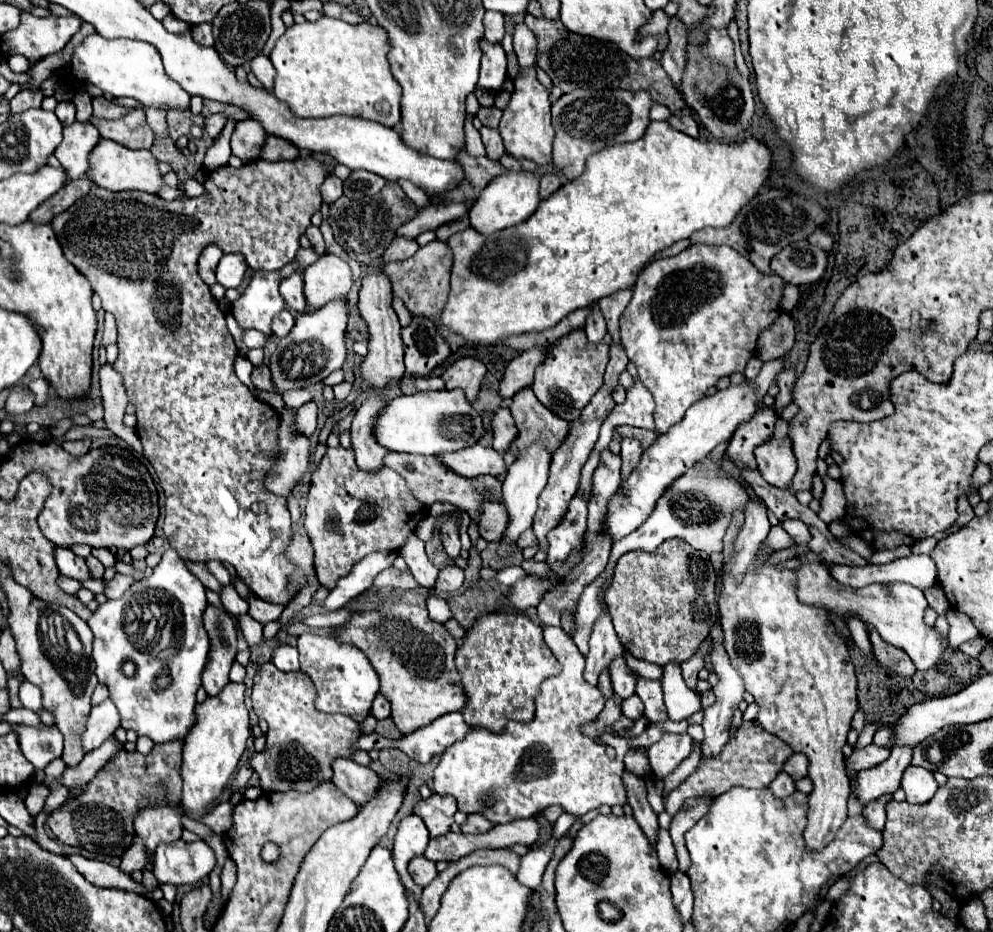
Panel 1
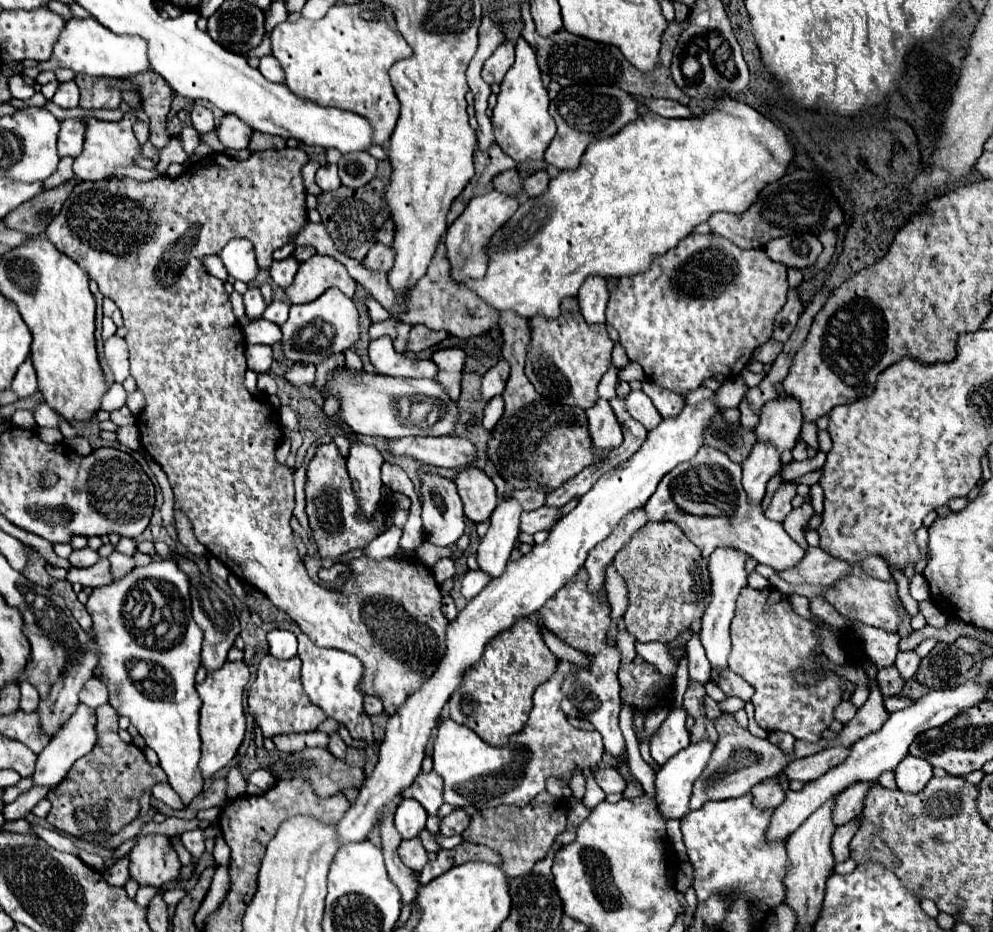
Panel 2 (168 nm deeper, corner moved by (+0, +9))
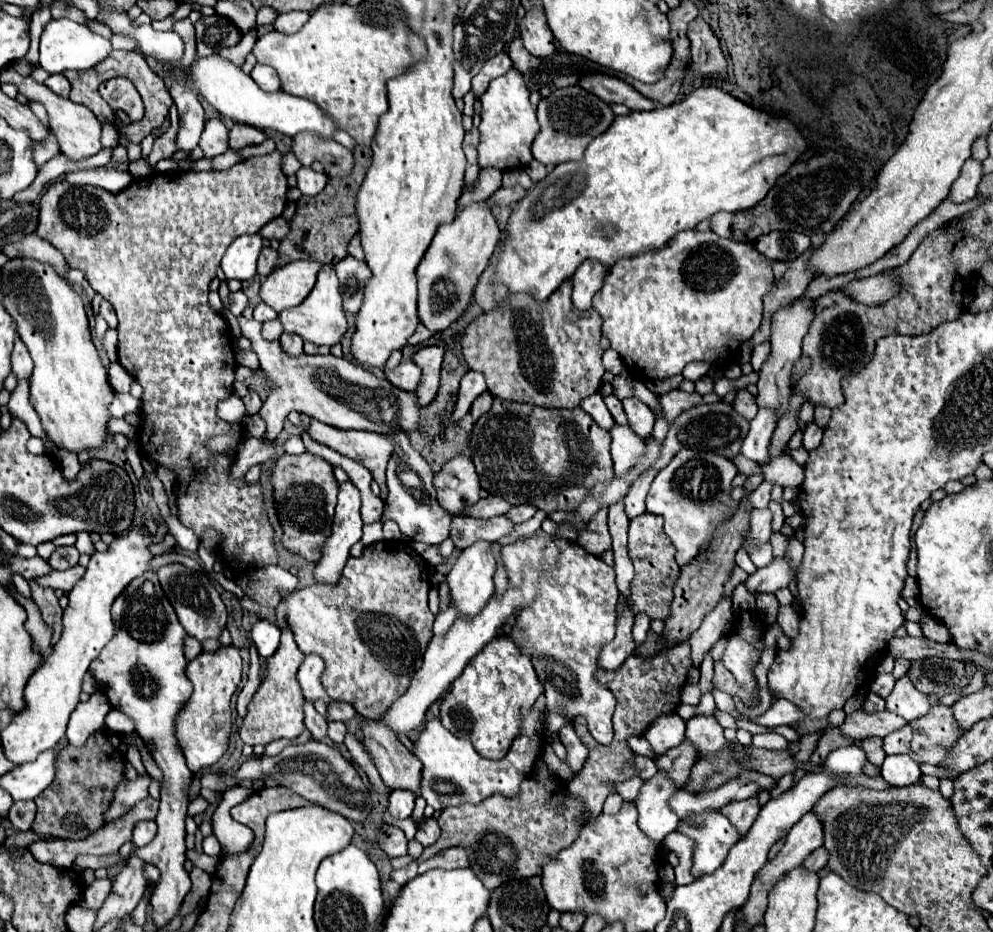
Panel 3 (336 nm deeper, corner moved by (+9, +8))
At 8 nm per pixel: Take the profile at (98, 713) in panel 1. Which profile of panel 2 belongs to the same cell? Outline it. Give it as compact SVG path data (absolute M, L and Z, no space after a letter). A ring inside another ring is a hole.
M79 703L77 711L71 715L71 719L57 731L57 735L53 735L51 743L39 755L37 765L35 765L35 773L33 773L35 785L57 785L57 783L61 783L61 779L69 773L71 765L79 757L83 757L85 753L89 753L89 749L93 749L93 745L97 743L95 721L97 721L95 719L95 709Z

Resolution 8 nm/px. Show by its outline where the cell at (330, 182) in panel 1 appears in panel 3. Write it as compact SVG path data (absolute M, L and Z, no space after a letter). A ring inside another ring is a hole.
M300 168L296 178L298 178L298 190L304 196L316 196L326 186L326 176L314 172L312 168Z

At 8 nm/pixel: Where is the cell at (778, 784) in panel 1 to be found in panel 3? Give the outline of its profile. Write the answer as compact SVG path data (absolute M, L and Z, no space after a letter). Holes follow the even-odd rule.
M748 798L748 800L740 800L740 802L730 802L728 806L720 808L720 814L724 814L736 826L740 838L750 830L750 826L756 820L758 812L760 812L760 806L758 806L756 798Z

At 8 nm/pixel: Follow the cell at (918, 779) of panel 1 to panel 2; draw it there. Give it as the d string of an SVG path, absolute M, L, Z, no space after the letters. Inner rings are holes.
M907 755L895 769L895 779L901 791L905 793L919 793L933 777L933 767L925 759L917 759Z

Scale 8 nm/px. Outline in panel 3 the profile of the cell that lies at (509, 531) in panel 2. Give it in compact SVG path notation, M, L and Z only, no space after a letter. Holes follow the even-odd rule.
M476 542L470 548L462 550L454 568L446 576L448 586L450 586L450 602L458 612L458 618L474 618L480 614L480 610L488 604L488 598L494 594L494 582L492 576L496 572L496 562L490 552L492 544L490 542Z

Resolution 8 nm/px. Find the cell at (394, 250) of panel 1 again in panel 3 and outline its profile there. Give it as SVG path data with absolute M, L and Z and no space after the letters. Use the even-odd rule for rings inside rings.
M352 256L336 264L336 276L340 280L340 294L344 302L344 314L356 314L364 298L364 282L370 278L370 268Z

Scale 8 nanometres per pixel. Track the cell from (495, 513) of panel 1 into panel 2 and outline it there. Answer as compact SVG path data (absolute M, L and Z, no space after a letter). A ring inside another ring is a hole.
M475 467L463 469L457 475L455 485L465 505L465 515L471 521L483 523L493 515L493 509L497 507L495 485L481 469L475 469Z

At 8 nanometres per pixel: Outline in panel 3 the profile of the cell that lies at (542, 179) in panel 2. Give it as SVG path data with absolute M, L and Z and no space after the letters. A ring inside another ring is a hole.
M512 186L512 188L498 188L494 194L492 194L492 198L488 198L484 204L486 206L512 206L512 204L516 204L518 200L522 200L526 196L526 190L522 188L522 186Z

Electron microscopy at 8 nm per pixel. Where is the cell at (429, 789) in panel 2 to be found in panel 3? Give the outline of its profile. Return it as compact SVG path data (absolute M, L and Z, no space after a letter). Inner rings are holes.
M364 720L360 726L362 744L370 754L374 766L392 790L408 788L420 794L420 770L422 764L418 758L384 726L380 720Z

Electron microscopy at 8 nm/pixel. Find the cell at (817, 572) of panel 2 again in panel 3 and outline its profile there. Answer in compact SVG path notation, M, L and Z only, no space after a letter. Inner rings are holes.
M786 558L774 560L764 568L758 568L752 576L746 578L744 586L750 594L766 594L766 592L776 592L784 586L788 586L790 582L790 566Z

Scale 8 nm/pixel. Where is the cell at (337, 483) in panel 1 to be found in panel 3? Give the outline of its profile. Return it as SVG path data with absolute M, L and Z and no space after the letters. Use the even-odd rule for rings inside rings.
M304 452L300 456L280 456L272 468L270 482L274 488L274 506L282 524L282 546L306 562L316 562L324 540L330 536L334 506L338 496L338 482L334 468L324 458Z

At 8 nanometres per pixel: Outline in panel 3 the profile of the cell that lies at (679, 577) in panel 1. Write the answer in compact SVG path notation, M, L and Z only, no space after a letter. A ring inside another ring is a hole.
M640 514L630 520L630 530L628 530L628 554L632 558L632 564L636 568L636 578L632 582L634 594L630 596L628 604L632 606L634 612L646 612L650 618L664 620L668 616L668 604L672 600L672 586L680 574L680 568L674 560L674 546L670 538L666 536L662 528L664 518L658 514Z

